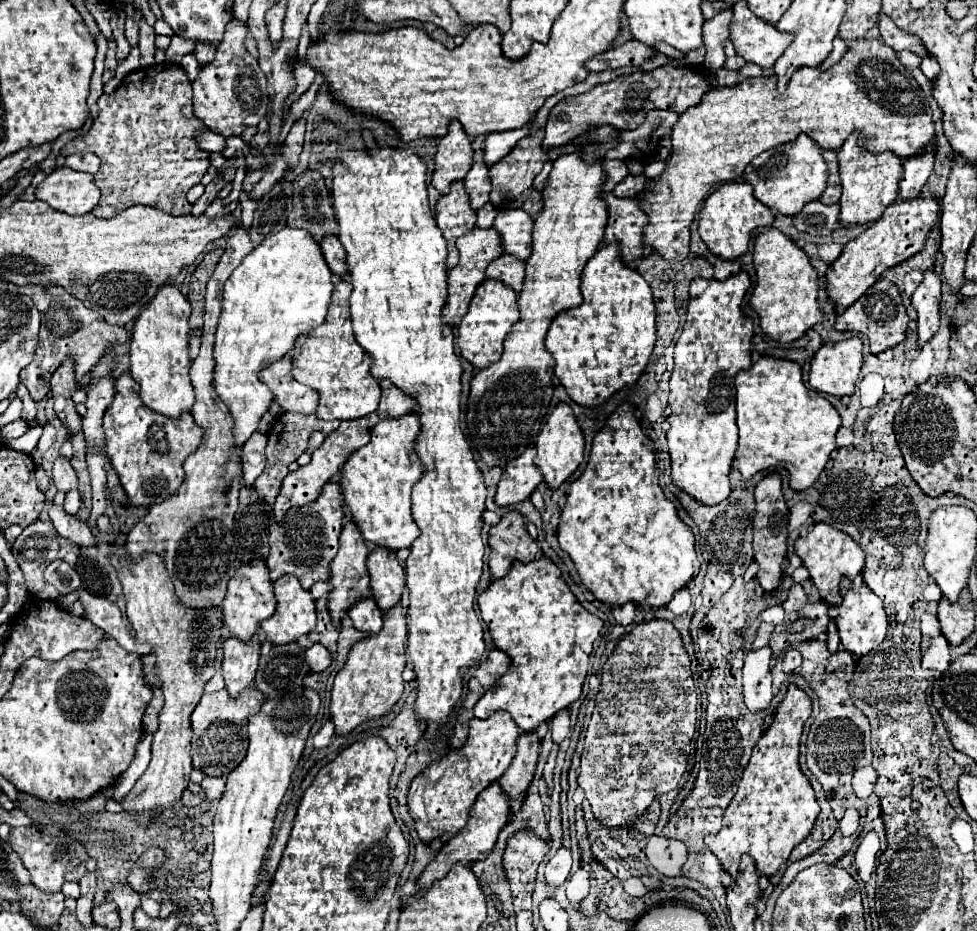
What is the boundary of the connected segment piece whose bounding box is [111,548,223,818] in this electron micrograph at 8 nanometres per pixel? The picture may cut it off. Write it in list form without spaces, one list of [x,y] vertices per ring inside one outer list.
[[[113,548],[111,550],[111,562],[119,572],[119,580],[123,584],[123,592],[127,598],[127,618],[133,626],[133,634],[137,642],[145,642],[153,648],[153,656],[157,658],[155,662],[155,676],[161,680],[161,692],[165,696],[165,704],[159,712],[159,728],[153,734],[153,744],[151,744],[151,764],[145,770],[145,774],[135,782],[133,790],[119,802],[123,806],[123,812],[129,816],[143,816],[151,818],[153,814],[161,814],[169,810],[187,790],[189,784],[189,774],[191,774],[191,756],[189,756],[189,740],[191,740],[191,722],[189,716],[197,702],[201,700],[203,694],[203,684],[215,674],[213,670],[213,660],[215,660],[215,650],[217,650],[217,640],[223,636],[221,628],[221,610],[215,612],[193,612],[193,608],[185,608],[179,598],[175,596],[173,582],[169,580],[169,574],[157,554],[145,554],[139,562],[127,560],[127,554],[123,548]]]

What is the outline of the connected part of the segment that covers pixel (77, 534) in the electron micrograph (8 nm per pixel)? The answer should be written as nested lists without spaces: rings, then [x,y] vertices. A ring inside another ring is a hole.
[[[51,506],[49,518],[59,536],[71,540],[77,546],[97,546],[97,536],[91,534],[85,522],[79,522],[75,516],[69,516],[63,506]]]

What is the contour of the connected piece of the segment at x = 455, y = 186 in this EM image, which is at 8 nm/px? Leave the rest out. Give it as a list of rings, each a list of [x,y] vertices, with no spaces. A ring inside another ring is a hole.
[[[453,182],[449,194],[443,194],[437,200],[435,220],[447,240],[447,270],[451,270],[459,262],[455,240],[475,228],[475,212],[469,208],[469,196],[465,196],[463,182]]]

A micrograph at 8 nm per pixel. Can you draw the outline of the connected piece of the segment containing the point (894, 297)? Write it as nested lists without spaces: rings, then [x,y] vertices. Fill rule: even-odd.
[[[879,278],[855,304],[851,304],[843,314],[837,316],[835,328],[841,332],[851,330],[851,332],[865,334],[869,338],[871,352],[879,354],[905,340],[907,322],[909,322],[909,316],[905,314],[905,306],[901,302],[901,294],[899,294],[897,286],[885,278]]]

